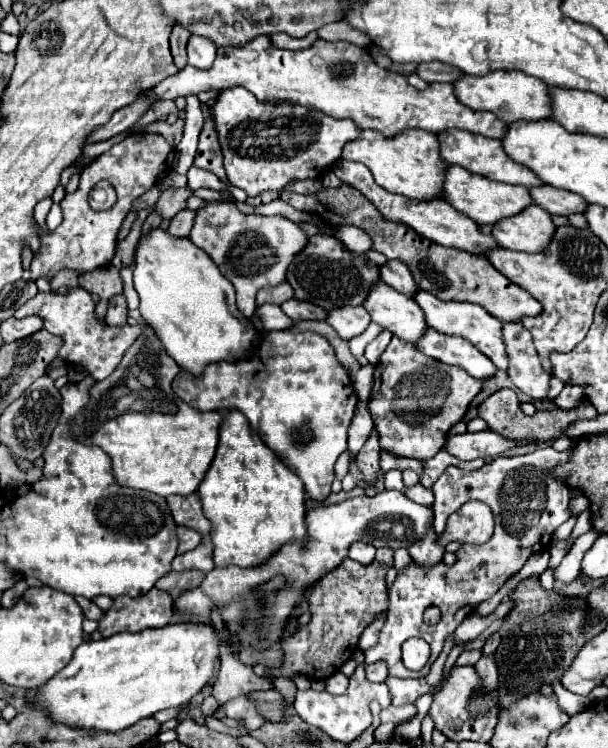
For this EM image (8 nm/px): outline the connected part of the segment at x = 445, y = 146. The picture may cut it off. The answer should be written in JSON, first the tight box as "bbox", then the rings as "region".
{"bbox":[436,130,542,188],"region":[[[444,130],[442,134],[436,134],[436,136],[438,136],[438,142],[440,142],[440,156],[448,164],[460,164],[460,166],[464,166],[466,170],[470,170],[474,174],[486,176],[490,180],[506,182],[506,184],[522,184],[526,188],[542,184],[542,180],[538,180],[538,176],[532,174],[532,170],[528,170],[520,164],[514,164],[506,156],[506,152],[502,150],[500,140],[486,138],[486,136],[480,136],[480,134],[470,134],[466,130]]]}

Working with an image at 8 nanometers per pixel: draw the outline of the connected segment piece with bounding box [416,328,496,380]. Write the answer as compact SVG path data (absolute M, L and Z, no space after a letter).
M434 328L424 330L422 338L416 342L416 348L434 360L440 360L450 366L452 364L460 366L468 374L480 380L490 378L496 372L496 366L480 350L476 350L466 338L442 334Z

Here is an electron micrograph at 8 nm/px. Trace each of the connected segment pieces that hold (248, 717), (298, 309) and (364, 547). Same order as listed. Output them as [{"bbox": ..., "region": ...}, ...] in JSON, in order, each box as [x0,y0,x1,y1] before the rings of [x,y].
[{"bbox":[214,696,264,732],"region":[[[238,696],[238,698],[234,698],[234,700],[226,702],[226,704],[222,704],[222,706],[216,710],[214,718],[218,718],[218,720],[222,720],[222,718],[232,718],[232,720],[236,720],[236,722],[242,722],[246,732],[258,730],[258,726],[262,726],[262,722],[264,722],[264,720],[260,718],[260,714],[256,712],[254,702],[250,702],[246,696]]]},{"bbox":[282,298,326,322],"region":[[[296,298],[286,302],[282,308],[286,308],[286,314],[294,322],[298,322],[298,320],[324,320],[326,318],[326,310],[322,310],[320,306],[314,306],[310,302],[300,302]]]},{"bbox":[348,542,376,564],"region":[[[354,542],[348,550],[348,556],[360,564],[370,564],[374,560],[374,554],[376,554],[376,548],[366,544],[366,542]]]}]

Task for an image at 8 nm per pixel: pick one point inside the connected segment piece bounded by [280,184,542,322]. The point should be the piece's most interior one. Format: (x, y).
(451, 274)

